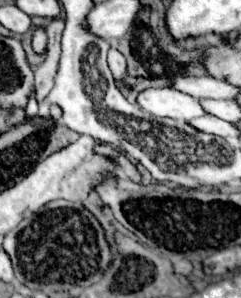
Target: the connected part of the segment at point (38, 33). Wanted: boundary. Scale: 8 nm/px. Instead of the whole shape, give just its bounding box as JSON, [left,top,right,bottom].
[32,26,48,54]

